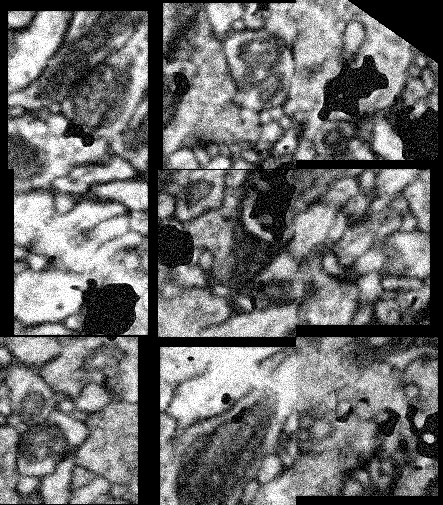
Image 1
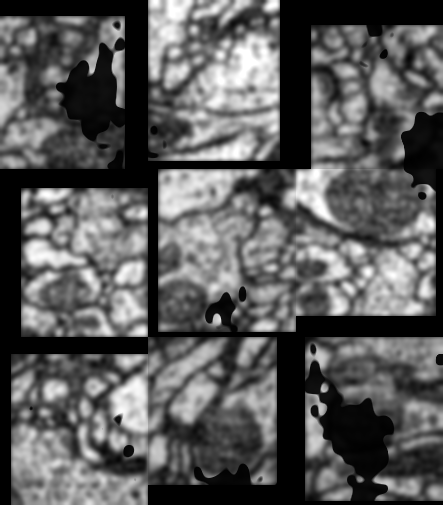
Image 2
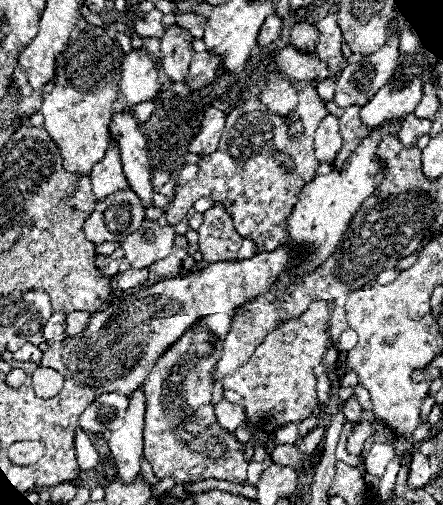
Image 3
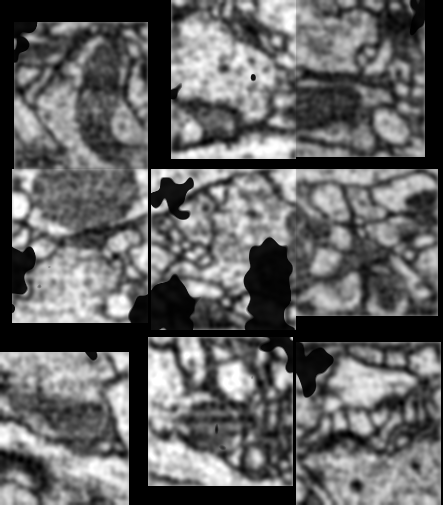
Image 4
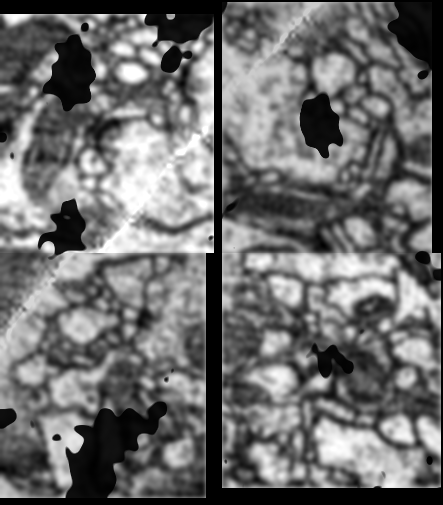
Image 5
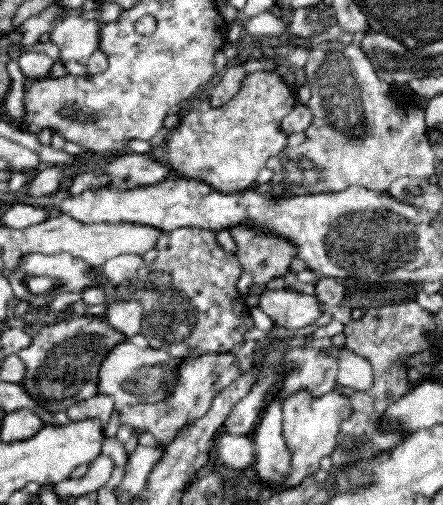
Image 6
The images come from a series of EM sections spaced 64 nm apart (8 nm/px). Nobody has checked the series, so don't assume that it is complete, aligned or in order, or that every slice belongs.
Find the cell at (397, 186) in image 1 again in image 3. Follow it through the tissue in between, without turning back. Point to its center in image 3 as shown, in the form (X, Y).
(130, 500)

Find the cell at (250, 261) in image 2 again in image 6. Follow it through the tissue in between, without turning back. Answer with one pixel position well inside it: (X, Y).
(265, 256)

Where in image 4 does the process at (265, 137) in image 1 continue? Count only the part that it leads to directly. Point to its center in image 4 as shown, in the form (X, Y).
(40, 249)

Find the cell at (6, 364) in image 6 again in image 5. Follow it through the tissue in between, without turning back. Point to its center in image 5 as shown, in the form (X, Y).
(407, 377)

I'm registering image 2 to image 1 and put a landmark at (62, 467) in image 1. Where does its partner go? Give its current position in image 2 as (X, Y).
(55, 260)

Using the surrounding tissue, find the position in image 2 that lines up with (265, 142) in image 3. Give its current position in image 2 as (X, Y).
(173, 282)

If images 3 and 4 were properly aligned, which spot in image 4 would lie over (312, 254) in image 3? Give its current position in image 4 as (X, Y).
(277, 143)

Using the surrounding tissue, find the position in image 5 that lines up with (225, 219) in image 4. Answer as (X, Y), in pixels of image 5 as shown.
(162, 291)

